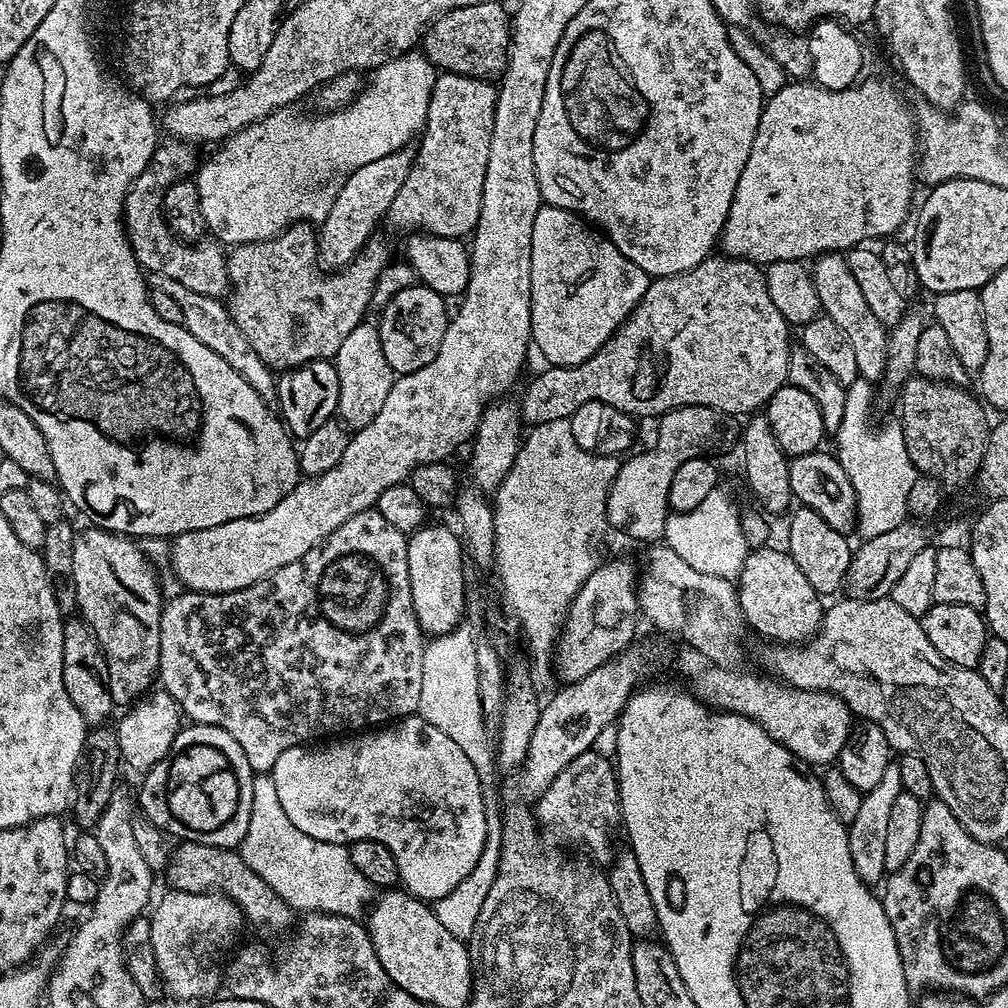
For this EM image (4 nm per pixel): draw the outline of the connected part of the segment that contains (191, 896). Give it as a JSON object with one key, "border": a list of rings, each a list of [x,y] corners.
{"border":[[[168,890],[165,893],[160,901],[155,901],[156,909],[154,904],[150,912],[152,953],[163,987],[180,1000],[203,1001],[215,997],[219,993],[216,991],[222,988],[224,952],[231,953],[237,947],[236,939],[240,936],[240,927],[245,927],[246,917],[223,892]]]}

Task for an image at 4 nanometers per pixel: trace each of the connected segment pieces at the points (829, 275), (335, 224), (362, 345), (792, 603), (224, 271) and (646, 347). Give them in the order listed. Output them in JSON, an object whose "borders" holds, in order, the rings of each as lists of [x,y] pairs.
{"borders":[[[[826,252],[815,257],[810,271],[814,290],[818,290],[821,313],[829,316],[834,326],[838,326],[842,334],[846,334],[850,347],[854,350],[854,358],[858,361],[860,371],[859,379],[883,381],[888,357],[889,329],[882,322],[878,322],[878,317],[870,311],[866,294],[862,294],[858,282],[854,279],[854,274],[850,274],[847,259],[841,253]]],[[[411,147],[400,148],[394,154],[386,154],[386,158],[374,158],[374,162],[362,164],[358,170],[343,177],[344,185],[341,183],[337,187],[334,202],[316,232],[316,266],[321,272],[327,274],[340,271],[373,239],[375,232],[372,231],[380,219],[383,221],[387,217],[388,208],[398,195],[398,190],[402,190],[402,182],[406,182],[406,174],[410,174],[413,159],[414,152]]],[[[361,322],[350,330],[350,334],[338,346],[334,363],[338,370],[338,416],[349,429],[365,428],[374,422],[378,410],[386,403],[386,394],[390,394],[394,373],[386,354],[382,354],[380,329],[375,323]]],[[[753,547],[740,571],[738,591],[745,625],[765,636],[768,642],[798,644],[811,640],[824,617],[822,597],[806,582],[806,574],[798,570],[798,562],[794,562],[790,553],[772,547]]],[[[164,138],[157,143],[154,154],[152,155],[151,162],[146,166],[146,170],[142,170],[142,174],[138,174],[138,178],[134,178],[134,182],[130,186],[130,190],[126,194],[124,199],[124,230],[128,234],[128,241],[132,247],[132,253],[136,255],[136,260],[141,266],[141,269],[145,273],[151,274],[152,276],[165,276],[166,278],[174,278],[174,282],[182,282],[182,286],[186,286],[186,290],[194,290],[194,294],[204,294],[206,296],[214,296],[217,298],[223,297],[225,293],[229,291],[230,285],[228,283],[228,262],[226,259],[225,249],[220,248],[196,248],[200,246],[193,246],[191,243],[185,242],[180,239],[179,236],[175,236],[174,233],[168,229],[168,224],[164,221],[164,195],[166,190],[171,184],[176,184],[179,180],[187,180],[195,173],[198,167],[198,159],[196,160],[196,152],[191,143],[186,140],[178,140],[175,138]]],[[[713,254],[708,259],[703,260],[698,266],[694,266],[682,274],[661,276],[653,279],[649,283],[646,294],[638,302],[638,306],[634,311],[624,320],[622,327],[595,354],[590,358],[586,358],[586,362],[575,364],[574,366],[566,366],[565,368],[555,366],[545,367],[545,372],[538,373],[525,386],[524,393],[518,396],[520,419],[528,426],[545,424],[546,422],[554,422],[555,420],[566,420],[569,416],[575,414],[578,406],[582,406],[586,402],[606,402],[606,406],[614,406],[618,410],[625,412],[627,416],[633,418],[641,418],[640,416],[659,418],[664,413],[672,411],[675,408],[688,406],[712,407],[714,410],[726,412],[732,417],[740,418],[745,414],[752,414],[757,410],[763,409],[767,405],[768,399],[778,389],[783,388],[788,383],[790,354],[794,347],[794,340],[792,341],[788,337],[788,332],[790,332],[789,324],[784,321],[782,314],[778,314],[778,306],[774,306],[774,302],[770,299],[770,290],[766,290],[766,282],[764,281],[764,273],[761,265],[751,264],[749,260],[739,260],[737,256]]]]}

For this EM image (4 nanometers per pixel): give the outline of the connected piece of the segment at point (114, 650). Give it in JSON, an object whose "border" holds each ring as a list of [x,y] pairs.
{"border":[[[84,526],[84,529],[72,540],[72,584],[76,587],[76,604],[78,615],[81,620],[87,622],[90,630],[94,632],[94,638],[98,638],[98,646],[102,646],[102,654],[106,658],[108,667],[108,685],[112,691],[113,705],[131,706],[145,695],[153,687],[160,670],[160,609],[162,607],[162,597],[160,595],[160,581],[153,565],[149,564],[148,557],[144,555],[144,549],[135,539],[123,534],[108,532],[105,528],[95,526]]]}

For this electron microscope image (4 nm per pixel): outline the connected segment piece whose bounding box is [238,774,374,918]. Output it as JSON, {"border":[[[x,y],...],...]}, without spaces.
{"border":[[[254,775],[250,826],[238,851],[246,866],[250,866],[250,870],[254,870],[254,874],[258,874],[258,878],[262,878],[262,882],[266,882],[266,886],[297,913],[325,912],[360,918],[373,903],[372,884],[358,874],[345,845],[310,838],[310,834],[302,834],[302,830],[286,818],[286,810],[282,810],[282,802],[278,802],[278,789],[274,787],[271,775]]]}

